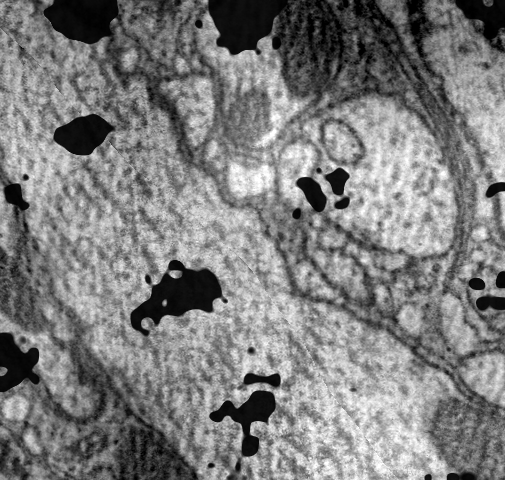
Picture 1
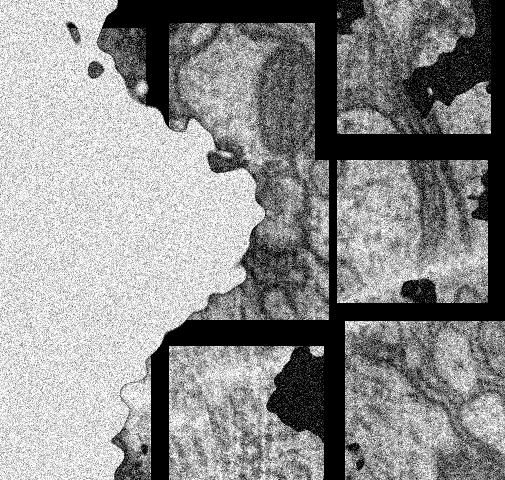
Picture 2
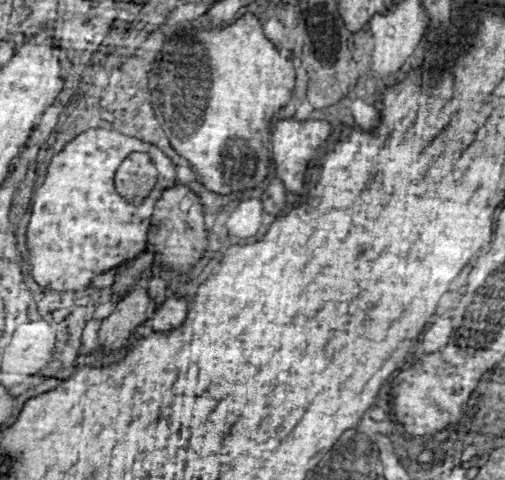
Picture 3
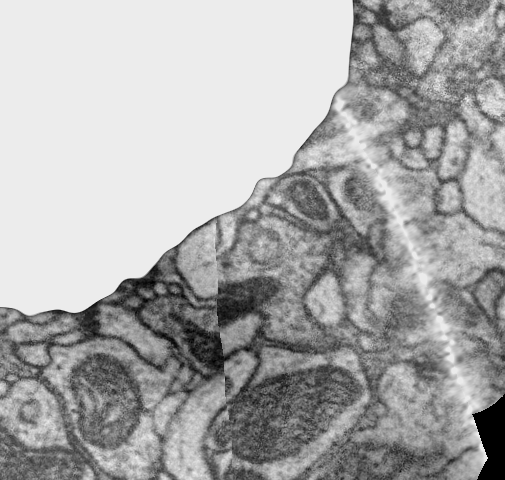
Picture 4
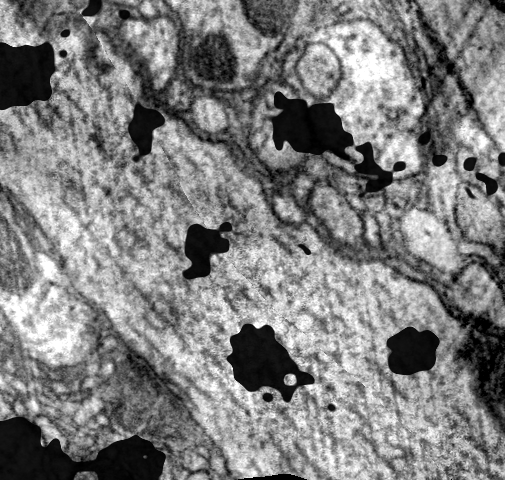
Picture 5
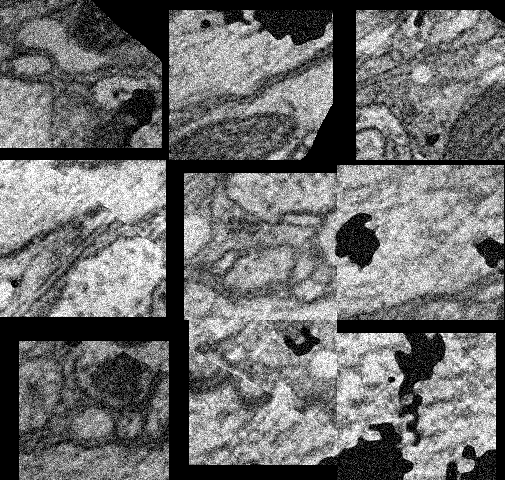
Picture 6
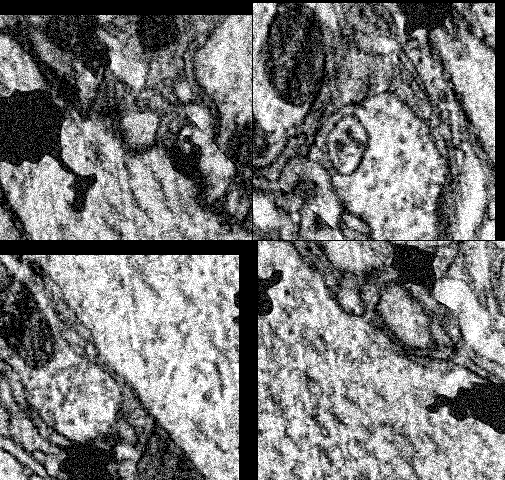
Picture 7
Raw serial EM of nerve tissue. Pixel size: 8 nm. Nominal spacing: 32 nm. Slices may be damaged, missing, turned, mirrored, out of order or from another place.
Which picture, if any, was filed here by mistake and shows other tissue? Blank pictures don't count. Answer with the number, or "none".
4

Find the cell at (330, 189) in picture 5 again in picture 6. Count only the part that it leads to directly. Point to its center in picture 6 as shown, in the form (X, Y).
(251, 272)

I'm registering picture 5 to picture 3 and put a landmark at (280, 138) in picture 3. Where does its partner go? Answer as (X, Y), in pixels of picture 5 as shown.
(172, 33)

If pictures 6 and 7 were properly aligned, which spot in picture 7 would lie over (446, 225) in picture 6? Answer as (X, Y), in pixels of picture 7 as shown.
(147, 311)

